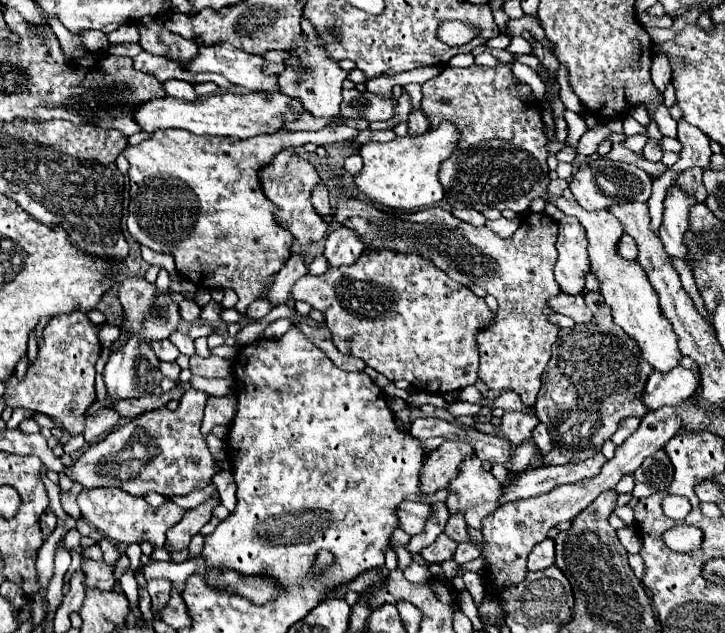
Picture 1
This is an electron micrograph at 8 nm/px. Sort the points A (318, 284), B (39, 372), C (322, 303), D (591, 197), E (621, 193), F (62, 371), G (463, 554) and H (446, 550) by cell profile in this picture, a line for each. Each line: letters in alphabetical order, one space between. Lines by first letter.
A C
B F
D E
G
H

